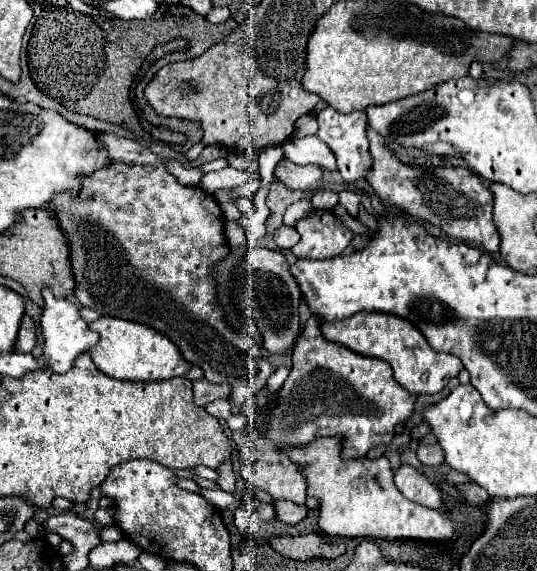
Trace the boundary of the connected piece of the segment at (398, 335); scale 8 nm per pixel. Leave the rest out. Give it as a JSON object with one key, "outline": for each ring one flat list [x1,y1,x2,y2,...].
{"outline":[[359,312,343,322,321,322,321,334,327,340,347,346,349,350,357,354,381,358,389,362,389,366,393,368,395,380,413,394,437,394,463,368,457,356,435,352,427,344,419,328,415,328,409,320,403,320,399,316,385,314,385,312]]}

